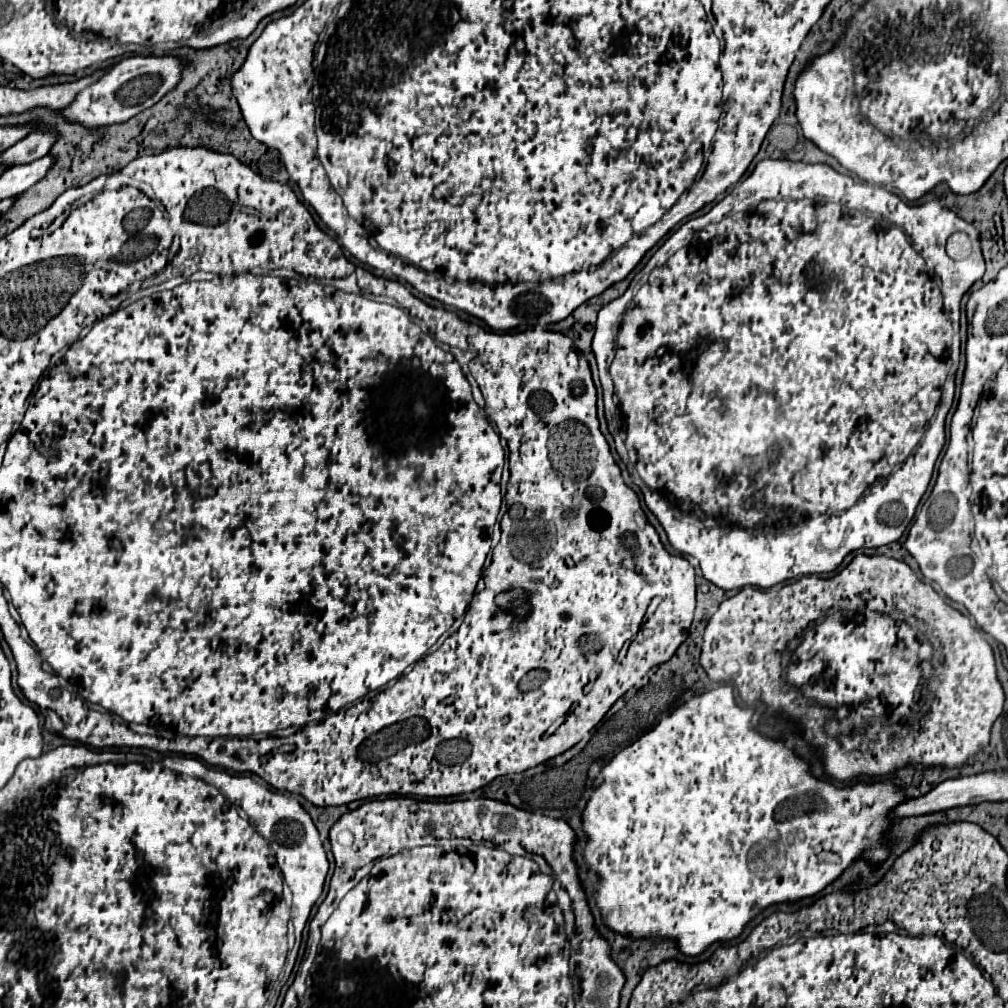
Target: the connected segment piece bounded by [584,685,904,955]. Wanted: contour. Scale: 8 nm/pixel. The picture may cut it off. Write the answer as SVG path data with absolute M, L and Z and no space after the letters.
M722 685L704 695L692 697L680 707L676 707L650 733L642 735L638 741L624 747L602 769L602 783L594 789L584 809L584 829L588 833L584 855L588 861L588 869L594 869L602 877L596 905L602 909L602 915L610 929L624 935L634 935L634 937L654 937L654 939L672 937L672 939L678 939L678 947L682 953L700 955L714 941L730 941L738 937L744 925L764 907L816 895L830 881L834 881L854 859L866 857L866 859L872 859L872 863L878 863L888 857L888 847L882 845L882 835L894 823L886 819L886 811L904 801L904 795L898 791L898 787L894 787L892 783L834 787L828 781L814 779L808 773L808 765L804 761L800 761L790 749L786 749L784 743L774 743L758 735L750 727L750 719L752 719L752 709L738 705L734 699L732 687Z

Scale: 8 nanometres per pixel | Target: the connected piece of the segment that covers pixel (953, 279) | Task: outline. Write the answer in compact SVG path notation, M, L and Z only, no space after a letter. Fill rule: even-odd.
M764 159L764 161L760 161L754 167L754 171L740 185L732 187L732 191L722 201L718 201L706 215L692 217L680 229L676 229L662 243L662 247L654 253L644 266L644 269L634 278L630 285L630 290L627 291L627 293L632 293L632 299L626 305L626 311L622 313L622 323L620 323L618 335L616 335L616 355L614 355L614 361L610 365L610 375L612 375L612 381L614 381L614 399L616 399L616 405L618 405L618 411L620 411L620 419L624 421L624 435L622 435L622 439L624 439L624 445L628 449L630 463L634 465L634 469L630 473L632 473L634 483L644 493L644 501L646 501L648 509L656 515L656 519L664 527L670 545L683 555L696 557L700 561L700 569L702 569L704 577L708 581L712 581L714 585L722 587L722 589L742 589L746 585L760 587L760 589L770 589L770 587L774 587L778 583L784 583L784 581L790 581L790 579L798 579L798 577L804 577L804 575L834 571L850 551L876 549L876 547L882 547L882 545L898 541L902 537L904 529L914 519L914 511L916 511L916 507L918 507L918 503L920 503L922 495L926 493L928 483L932 479L934 463L936 463L936 459L938 459L938 455L940 455L946 443L945 419L952 406L955 391L954 375L946 379L946 375L948 375L948 369L946 369L946 335L950 335L950 329L960 328L961 300L968 289L974 285L974 281L982 279L982 275L984 275L984 259L982 259L982 251L980 251L978 231L970 223L960 219L952 209L942 207L942 195L936 195L934 199L930 199L924 205L908 205L906 201L902 201L898 195L894 195L886 187L882 187L882 185L868 185L868 183L856 181L850 175L842 175L842 173L834 171L826 163L814 163L812 165L812 163L790 161L790 159ZM956 231L968 233L968 237L972 241L972 253L970 253L970 257L966 261L950 259L946 249L944 249L946 247L946 239L952 233L956 233ZM643 272L650 273L648 273L648 281L642 283L642 287L640 287L639 282L642 280Z

